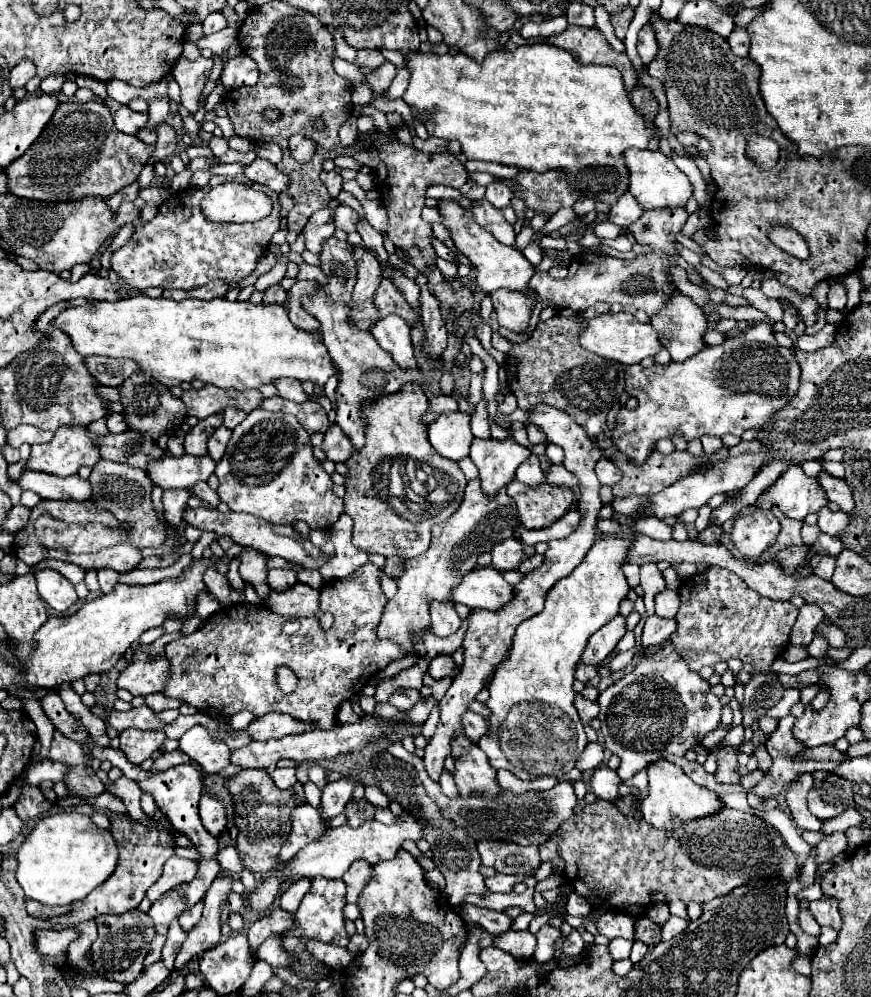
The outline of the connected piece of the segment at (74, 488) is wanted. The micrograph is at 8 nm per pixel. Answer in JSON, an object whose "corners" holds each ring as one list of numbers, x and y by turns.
{"corners":[[24,471,18,479,10,479,20,489,30,489,38,493,42,499,74,499,86,501,92,495,92,487,88,481,80,479,78,475,72,477,56,477,42,471]]}

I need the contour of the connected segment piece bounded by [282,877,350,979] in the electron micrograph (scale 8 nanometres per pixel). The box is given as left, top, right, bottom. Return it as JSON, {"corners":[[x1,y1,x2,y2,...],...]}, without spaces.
{"corners":[[316,877,312,879,312,887,310,891,304,895,298,911,294,913,294,919,296,919,296,929,292,931,286,931,284,933,284,949,288,949,290,953,294,953,296,957,300,957,300,963,294,967,296,975,300,977,310,977,310,979,318,979,318,973,324,971,324,967,320,965,320,961,312,959,308,955,308,951,304,949,304,943,308,939,320,939,324,943,334,943,334,945,342,945,346,947,348,941,350,941,350,935,346,933,346,927,344,927,344,921,346,921,346,915,344,915,344,905,346,905,346,883,342,879,322,879,322,877]]}

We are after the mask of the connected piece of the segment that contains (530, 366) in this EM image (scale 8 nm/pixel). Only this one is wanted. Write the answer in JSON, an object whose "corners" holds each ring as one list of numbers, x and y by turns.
{"corners":[[554,315,548,321,540,321,534,333,524,341,524,343,514,343,508,357,506,357,506,373,508,373,508,387,512,393,516,393,518,407,520,409,530,409,536,403,546,403,552,405,570,417,590,435,602,435,606,427,606,417,610,409,616,407,618,397,624,393,624,365,604,359,598,355,592,355,590,351,584,351,580,347,580,327,584,327,586,321,576,319,576,317,562,317]]}

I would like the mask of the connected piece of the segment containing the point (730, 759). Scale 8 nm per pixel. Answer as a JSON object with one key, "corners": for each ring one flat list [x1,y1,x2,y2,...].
{"corners":[[726,745,726,747,718,747,718,749,710,751,710,753,714,753,716,759,718,759,718,769,714,773,716,781,718,783,740,785,740,779,742,779,742,775,738,773,738,755,740,755,740,749,732,747,732,745]]}

